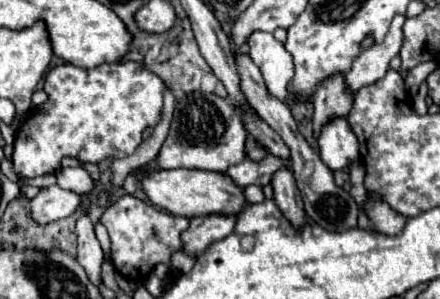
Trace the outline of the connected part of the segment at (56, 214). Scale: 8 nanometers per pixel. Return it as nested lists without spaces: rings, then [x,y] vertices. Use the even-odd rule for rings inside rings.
[[[94,181],[94,187],[90,191],[90,195],[74,195],[74,191],[64,191],[58,185],[52,185],[48,189],[42,189],[32,201],[30,201],[30,209],[32,209],[32,217],[38,223],[52,223],[64,217],[70,217],[80,205],[82,199],[86,197],[94,197],[104,189],[104,185],[100,181]]]

